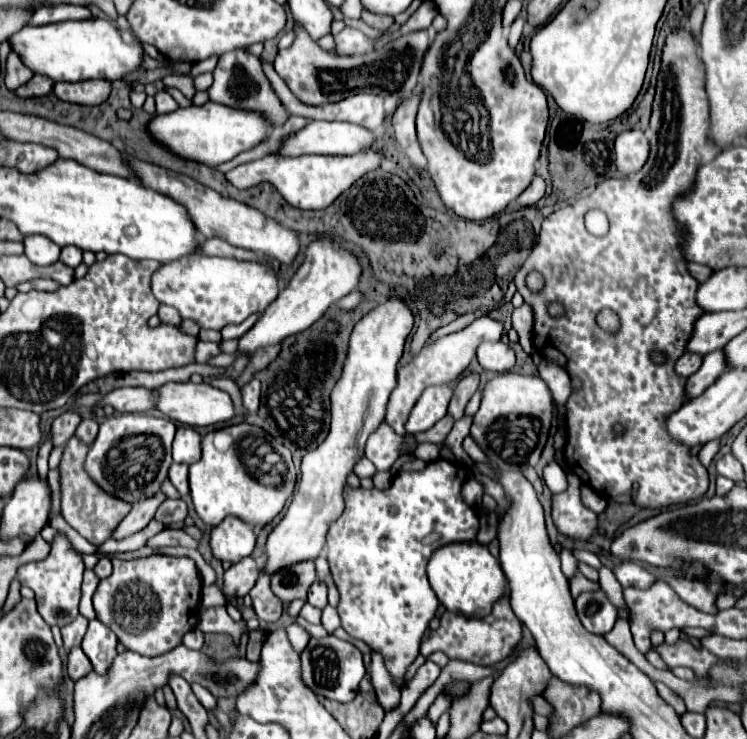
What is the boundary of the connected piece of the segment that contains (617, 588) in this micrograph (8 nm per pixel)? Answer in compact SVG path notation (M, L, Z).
M600 567L600 579L598 579L598 583L600 583L600 587L608 593L608 599L620 609L620 607L626 607L624 605L624 599L622 599L622 585L616 581L616 577L614 577L614 573L608 569L608 567Z

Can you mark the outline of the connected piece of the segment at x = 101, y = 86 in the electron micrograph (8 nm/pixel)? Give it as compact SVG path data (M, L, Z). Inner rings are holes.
M78 81L78 83L56 83L54 93L58 99L80 103L80 105L100 105L110 97L112 85L108 81Z

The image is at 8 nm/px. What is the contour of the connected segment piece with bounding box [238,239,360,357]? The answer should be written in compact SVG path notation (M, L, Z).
M330 239L310 243L306 259L292 277L290 285L284 291L280 291L280 295L268 305L268 309L260 315L254 327L240 337L238 353L252 357L258 349L278 345L280 341L284 341L284 337L308 329L314 321L318 321L324 315L324 311L332 303L352 293L358 285L358 279L360 279L360 265L350 253L334 245Z

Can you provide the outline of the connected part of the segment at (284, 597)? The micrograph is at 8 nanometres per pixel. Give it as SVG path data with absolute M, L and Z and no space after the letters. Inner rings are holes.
M300 561L290 567L278 569L272 575L272 593L284 603L290 603L294 599L306 599L308 587L314 581L316 581L314 561Z

